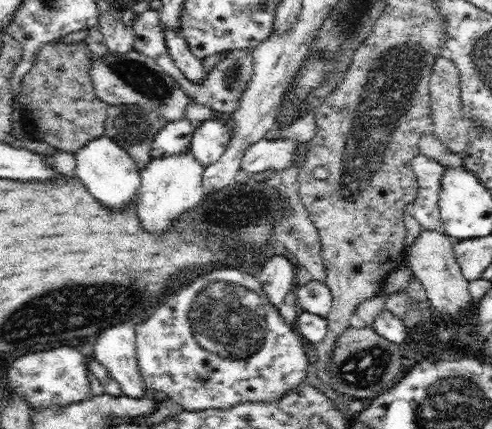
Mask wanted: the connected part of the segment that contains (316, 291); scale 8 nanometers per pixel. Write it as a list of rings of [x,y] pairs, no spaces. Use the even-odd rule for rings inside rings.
[[[310,279],[308,284],[295,287],[299,310],[320,316],[326,319],[331,312],[333,299],[328,286],[318,280]]]

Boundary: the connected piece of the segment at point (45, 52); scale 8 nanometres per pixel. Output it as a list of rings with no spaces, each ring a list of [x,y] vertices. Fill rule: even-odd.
[[[56,40],[40,47],[31,70],[21,81],[22,92],[19,98],[21,118],[32,128],[36,140],[76,153],[86,142],[105,134],[109,104],[94,93],[89,74],[92,60],[92,51],[84,45],[84,41],[64,43]]]

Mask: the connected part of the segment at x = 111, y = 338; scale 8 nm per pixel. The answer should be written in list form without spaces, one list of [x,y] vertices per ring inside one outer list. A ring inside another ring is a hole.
[[[132,322],[122,323],[98,334],[92,358],[116,379],[122,395],[140,398],[147,386],[138,366],[134,328]]]

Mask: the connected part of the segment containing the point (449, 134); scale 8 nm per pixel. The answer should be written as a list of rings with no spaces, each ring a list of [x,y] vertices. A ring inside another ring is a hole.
[[[436,57],[432,76],[429,80],[429,106],[434,137],[440,139],[452,152],[465,153],[471,137],[469,127],[461,110],[460,72],[448,57]]]

